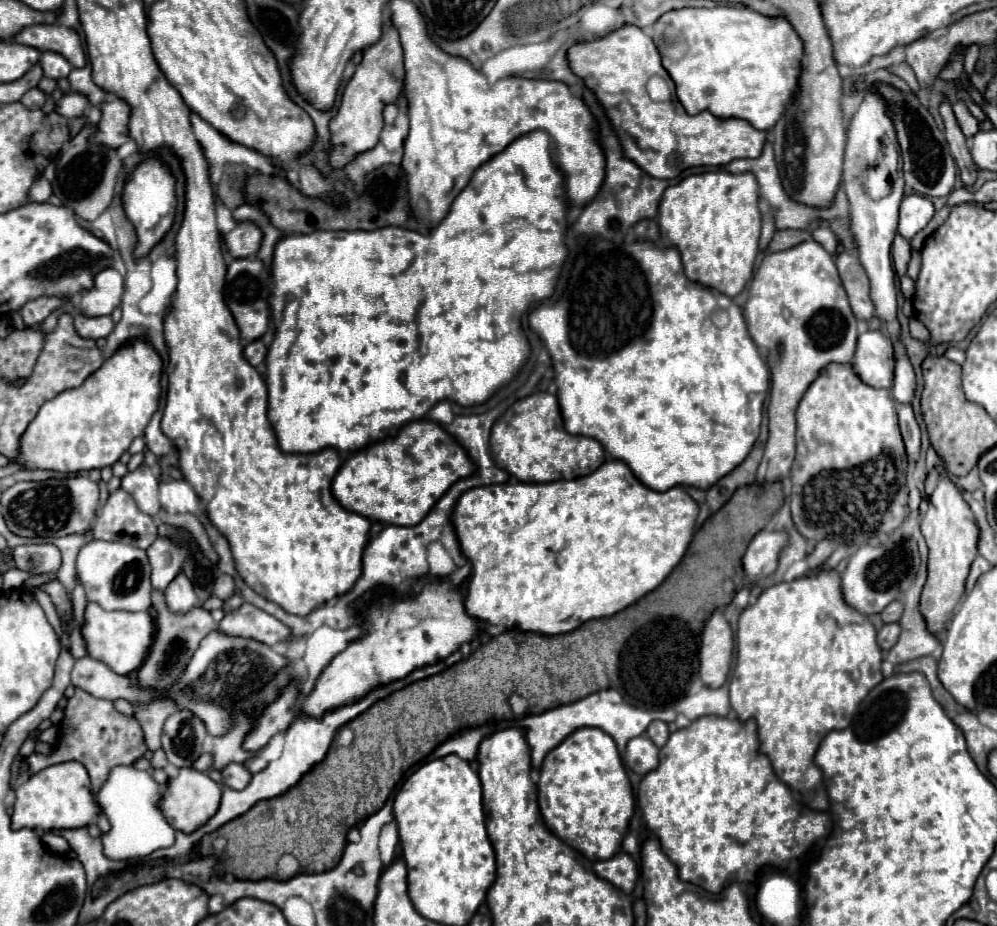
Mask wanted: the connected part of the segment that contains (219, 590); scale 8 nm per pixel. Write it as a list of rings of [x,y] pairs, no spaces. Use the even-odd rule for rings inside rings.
[[[221,574],[221,576],[215,580],[215,584],[213,584],[213,592],[215,592],[217,596],[227,596],[227,598],[231,598],[231,596],[235,594],[235,580],[233,580],[229,574]]]

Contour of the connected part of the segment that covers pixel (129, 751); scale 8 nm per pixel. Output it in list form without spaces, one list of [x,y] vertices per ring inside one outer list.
[[[75,688],[73,698],[69,698],[69,702],[65,706],[65,718],[59,728],[57,748],[53,748],[53,752],[47,756],[33,752],[31,756],[25,756],[23,760],[29,766],[27,776],[33,776],[39,770],[43,770],[51,764],[57,764],[57,762],[77,760],[87,768],[89,778],[93,782],[93,792],[97,792],[101,788],[101,784],[107,780],[107,774],[111,768],[115,768],[119,764],[131,766],[137,758],[141,758],[145,754],[145,750],[147,750],[147,746],[143,742],[143,732],[135,718],[119,714],[111,700],[101,700],[81,688]]]

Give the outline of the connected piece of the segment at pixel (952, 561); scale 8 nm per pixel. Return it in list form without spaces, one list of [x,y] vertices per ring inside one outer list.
[[[935,468],[925,480],[925,492],[929,496],[929,510],[921,518],[921,534],[925,536],[929,548],[927,560],[927,580],[921,592],[919,610],[925,618],[925,626],[933,636],[941,636],[965,594],[965,580],[969,576],[969,564],[977,556],[979,528],[975,524],[973,512],[965,504],[961,492],[947,478],[941,468]]]

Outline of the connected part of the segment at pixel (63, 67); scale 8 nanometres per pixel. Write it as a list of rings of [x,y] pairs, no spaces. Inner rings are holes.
[[[43,52],[41,66],[43,66],[43,74],[47,78],[53,78],[53,80],[67,78],[69,72],[73,70],[73,66],[61,54],[57,54],[57,52]]]

